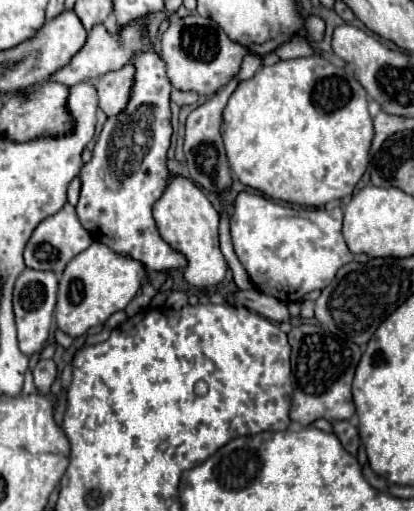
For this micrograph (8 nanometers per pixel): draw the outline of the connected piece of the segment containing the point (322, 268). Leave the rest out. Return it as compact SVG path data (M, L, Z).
M243 192L237 196L235 214L231 216L231 240L253 286L267 296L275 296L277 300L291 304L301 302L301 296L313 290L323 290L331 284L343 264L369 262L365 254L355 256L349 252L341 236L341 222L341 208L331 212L325 208L293 210L257 194Z

